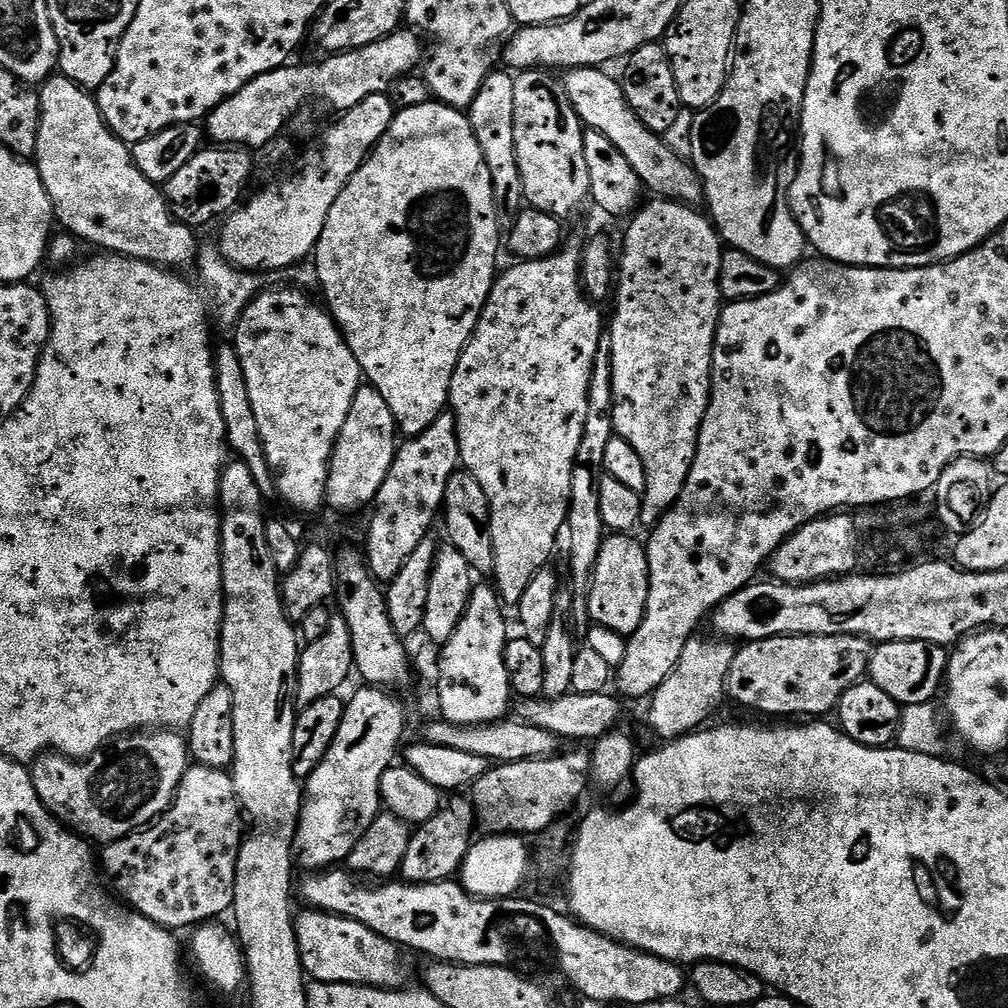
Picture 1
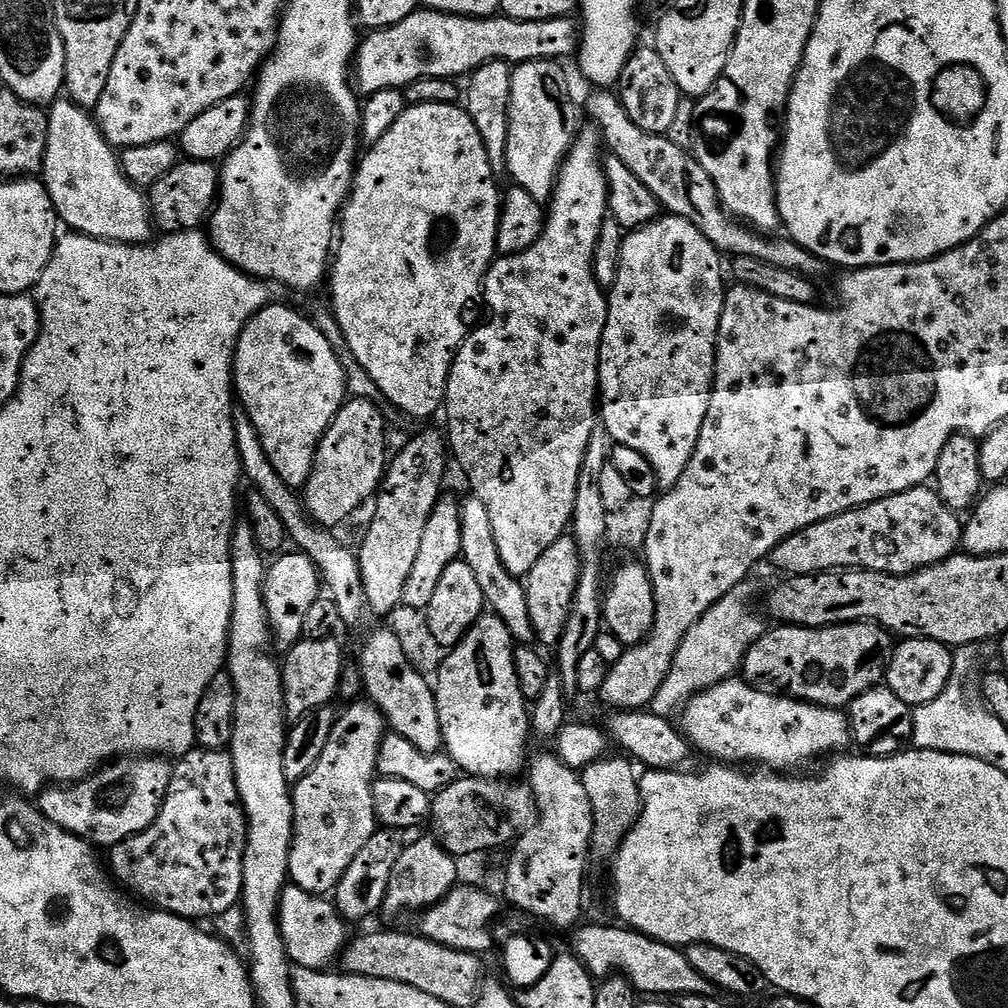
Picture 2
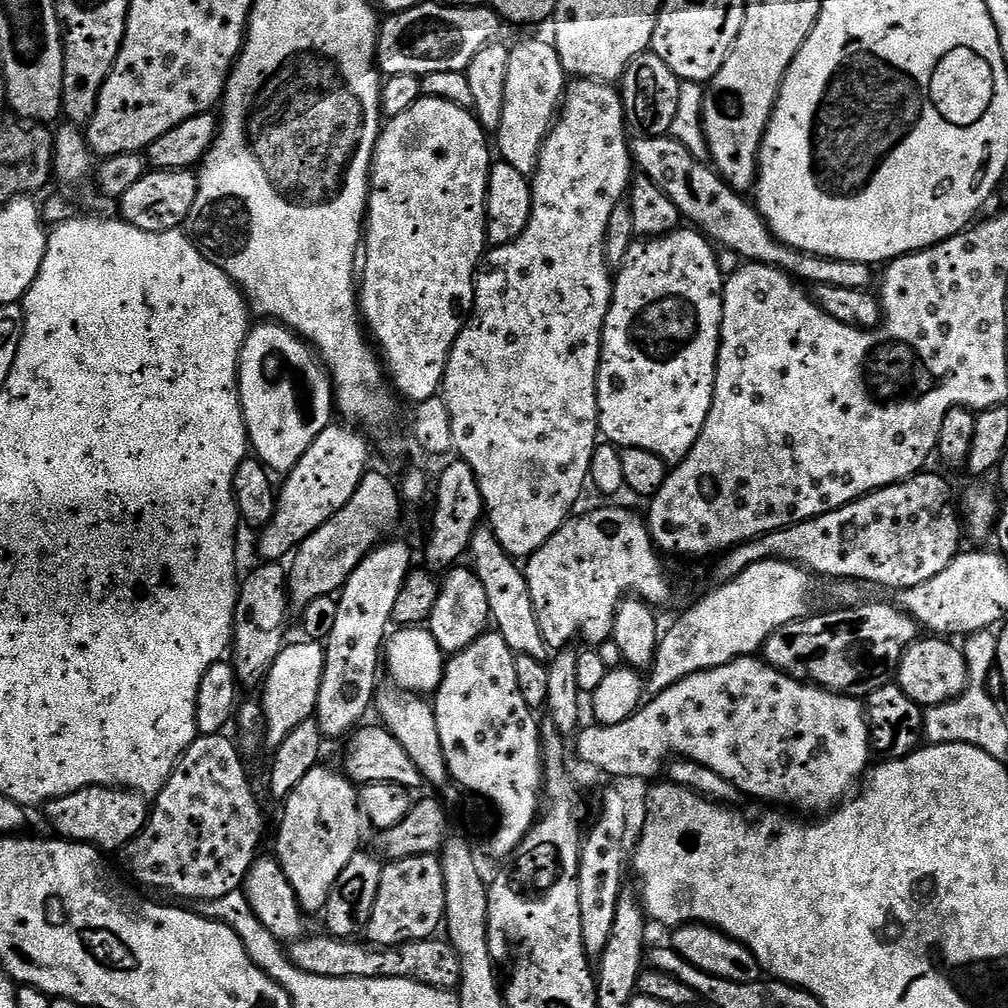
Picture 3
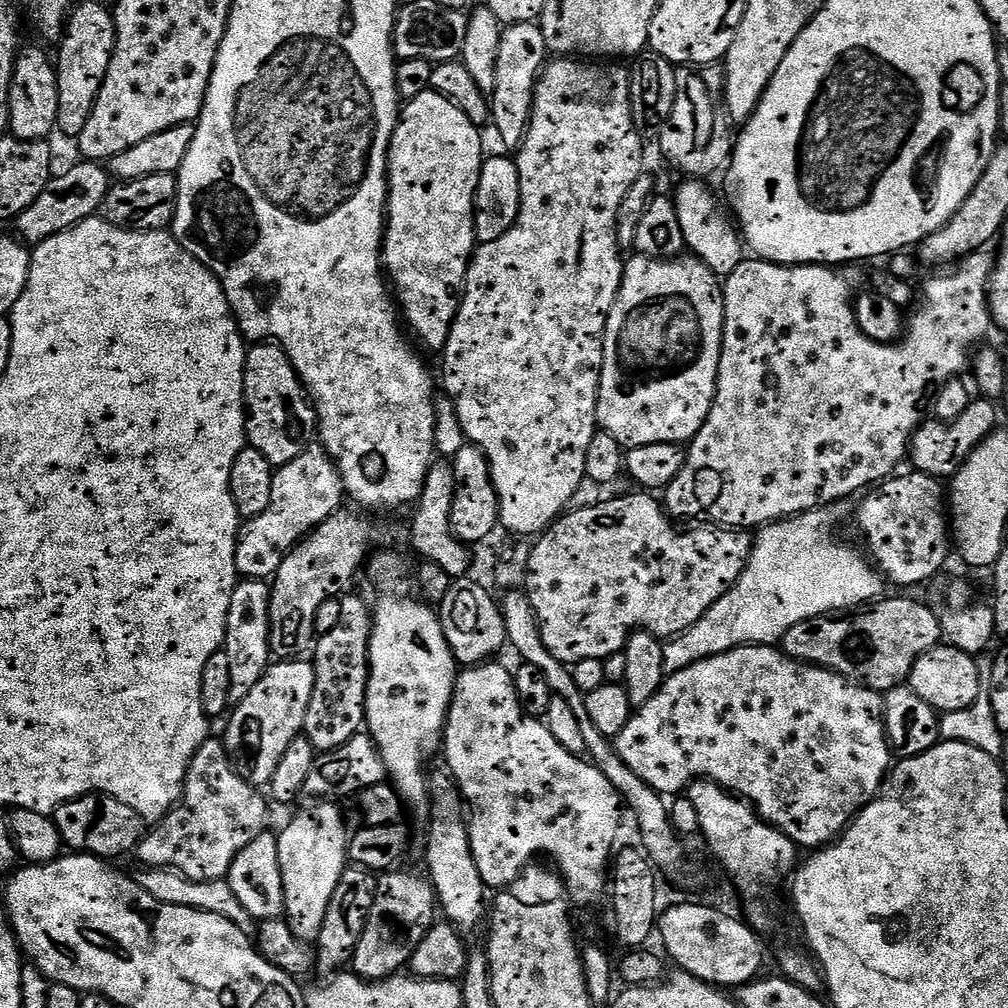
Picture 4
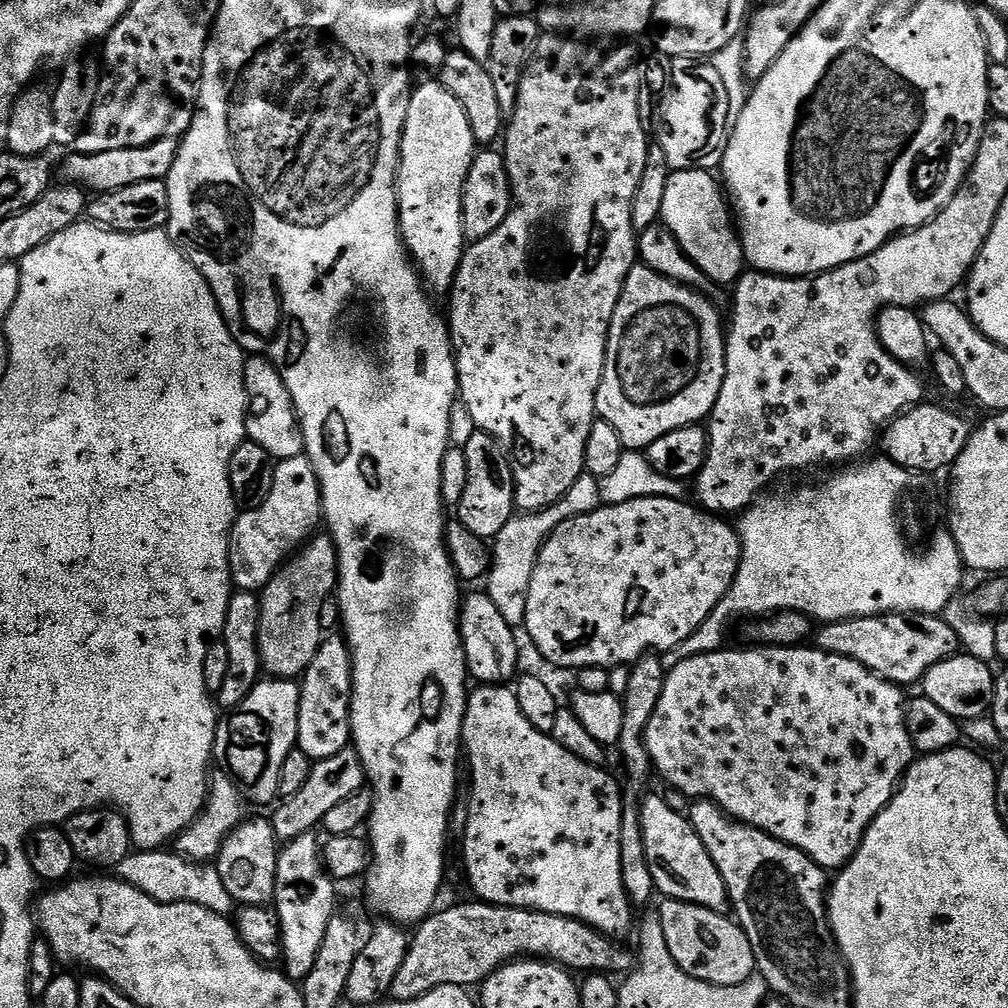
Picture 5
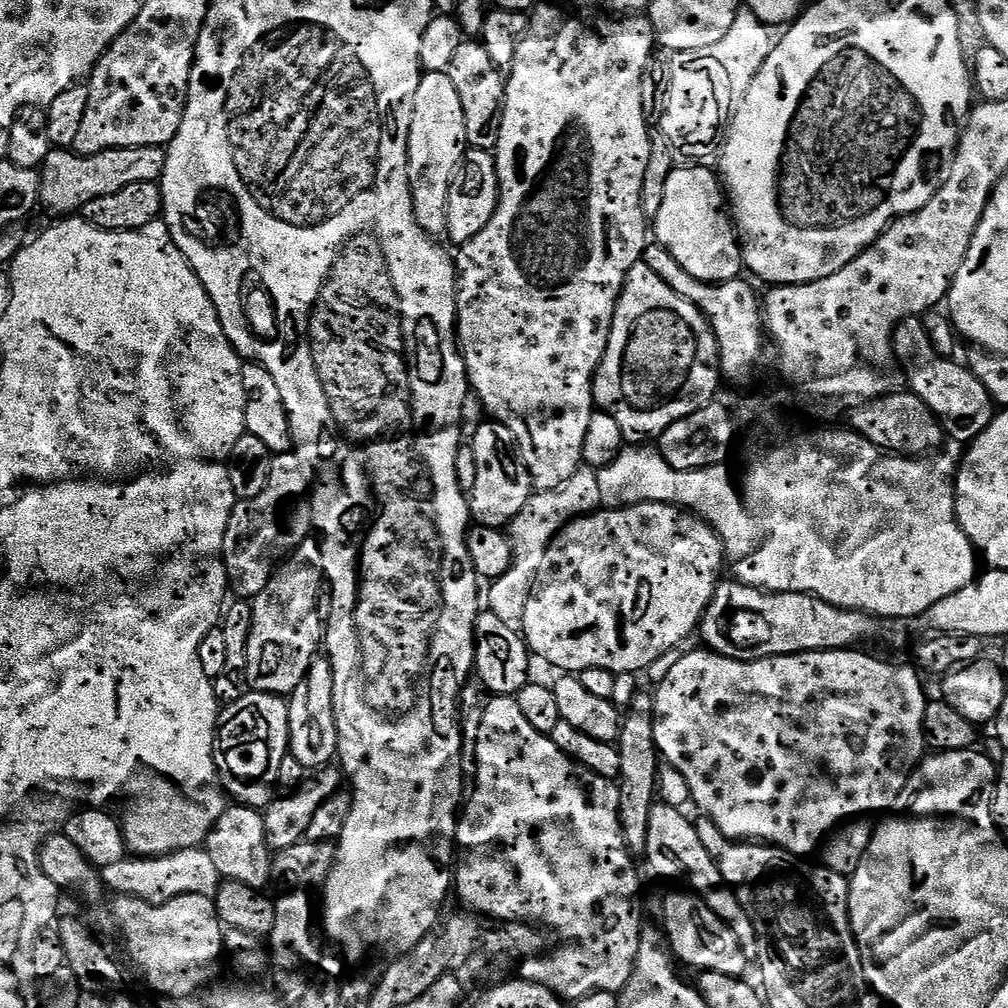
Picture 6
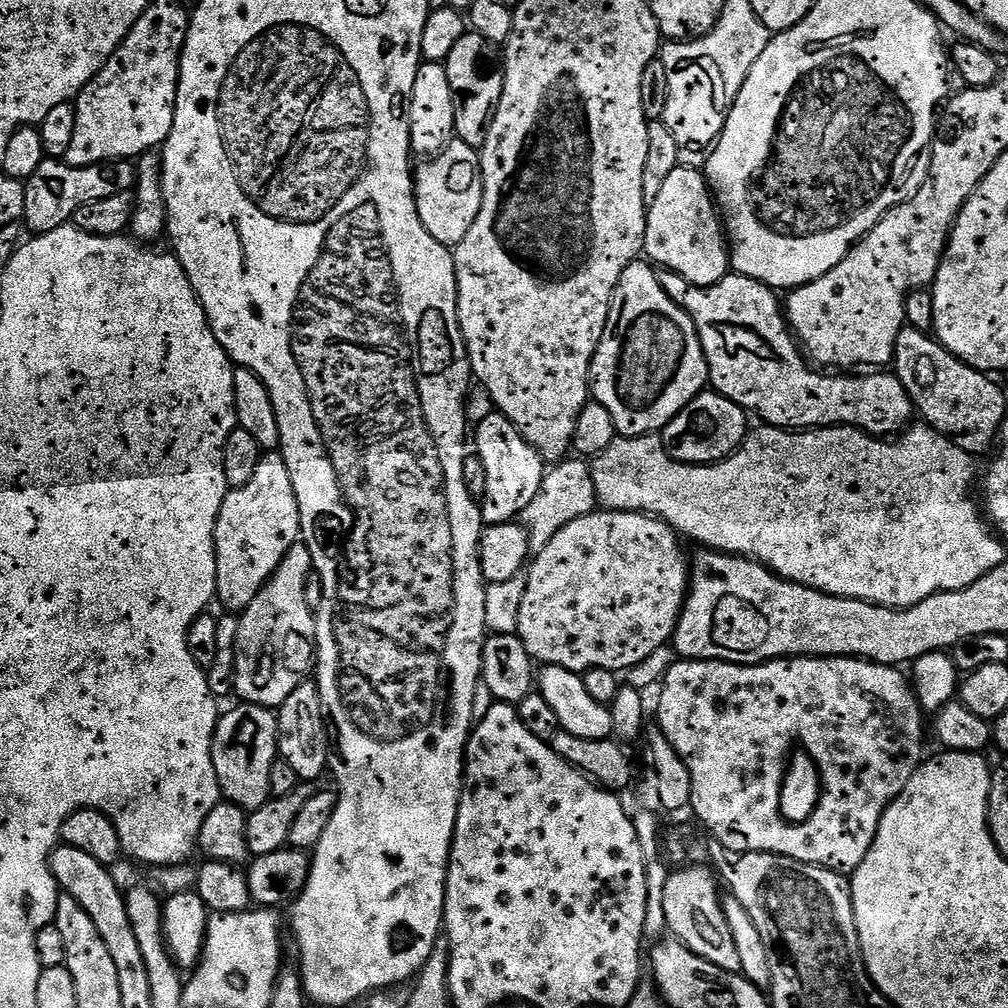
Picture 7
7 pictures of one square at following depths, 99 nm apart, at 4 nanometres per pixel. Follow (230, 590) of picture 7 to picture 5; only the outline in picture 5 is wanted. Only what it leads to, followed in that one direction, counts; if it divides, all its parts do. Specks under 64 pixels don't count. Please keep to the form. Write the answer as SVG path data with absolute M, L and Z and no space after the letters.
M305 455L279 461L274 467L274 486L270 490L270 498L266 498L262 506L241 511L232 524L232 533L228 535L228 561L233 585L246 592L259 593L272 581L281 565L317 531L316 523L319 525L321 520L320 483L312 463Z

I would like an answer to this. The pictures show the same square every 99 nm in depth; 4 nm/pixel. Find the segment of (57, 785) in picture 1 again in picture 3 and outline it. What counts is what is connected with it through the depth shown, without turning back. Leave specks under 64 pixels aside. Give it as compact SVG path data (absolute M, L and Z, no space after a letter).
M101 786L99 788L83 788L69 796L63 796L57 800L49 800L46 805L48 820L57 837L71 840L78 844L92 844L95 848L111 854L112 851L122 850L133 840L143 828L148 825L150 804L139 792L133 792L127 788L114 788Z

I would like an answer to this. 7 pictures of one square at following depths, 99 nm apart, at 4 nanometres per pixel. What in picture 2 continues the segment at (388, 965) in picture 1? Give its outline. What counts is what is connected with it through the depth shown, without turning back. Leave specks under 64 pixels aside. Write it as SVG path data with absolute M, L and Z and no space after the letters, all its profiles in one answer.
M291 882L284 885L280 895L280 933L288 951L288 958L298 968L315 972L328 970L341 959L344 945L350 939L349 925L335 903L324 896L313 896Z

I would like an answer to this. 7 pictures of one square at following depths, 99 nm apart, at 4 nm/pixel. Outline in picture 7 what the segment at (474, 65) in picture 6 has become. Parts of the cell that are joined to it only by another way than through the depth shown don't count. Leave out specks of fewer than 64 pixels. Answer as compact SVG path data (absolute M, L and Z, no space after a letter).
M468 30L454 45L454 50L450 50L443 65L446 78L450 78L450 90L454 94L455 139L479 150L484 147L488 128L494 122L498 102L504 93L504 61L501 49L482 38L482 34Z

